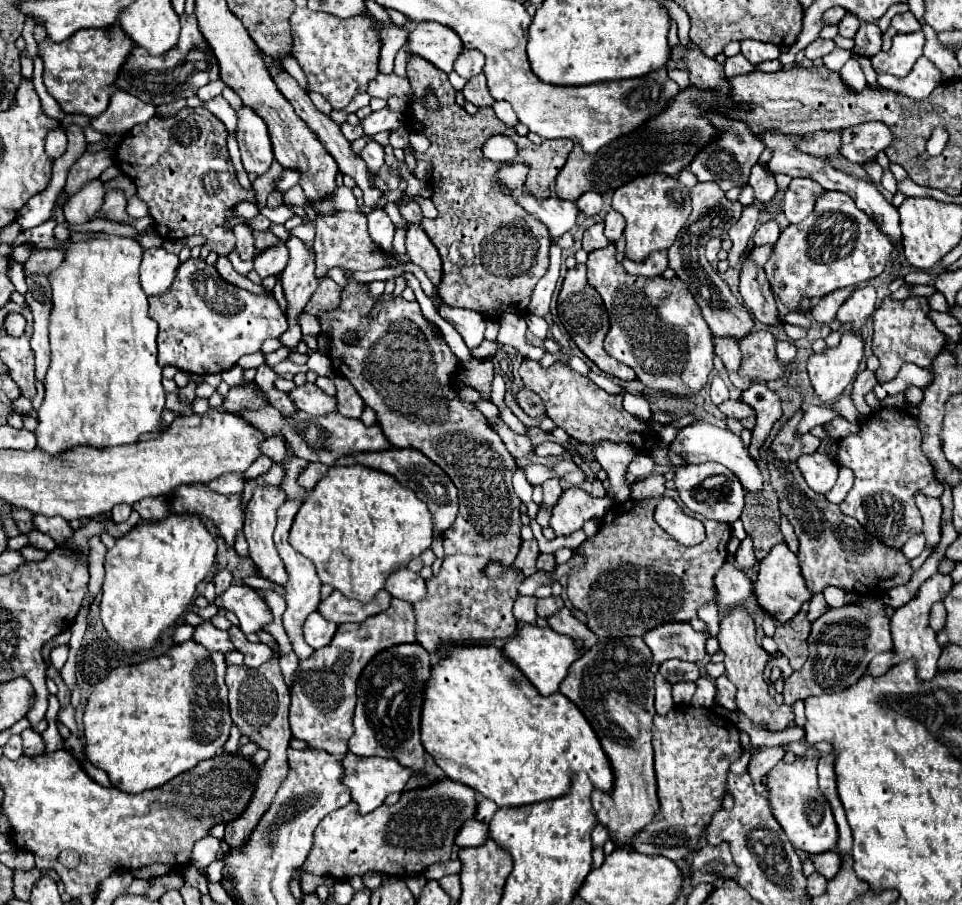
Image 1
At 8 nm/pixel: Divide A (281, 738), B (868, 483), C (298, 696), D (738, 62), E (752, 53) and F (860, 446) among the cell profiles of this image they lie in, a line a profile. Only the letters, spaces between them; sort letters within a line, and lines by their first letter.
A
B F
C
D
E

